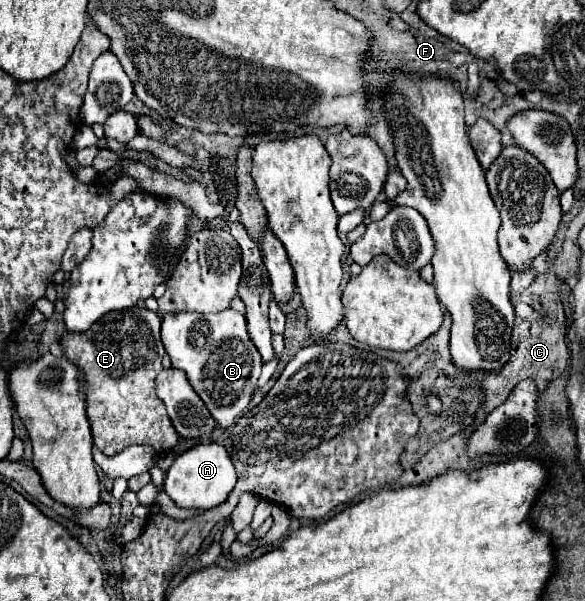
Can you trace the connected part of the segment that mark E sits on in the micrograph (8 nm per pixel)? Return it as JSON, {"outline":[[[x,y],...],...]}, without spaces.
{"outline":[[[134,306],[134,308],[126,308],[126,310],[118,310],[118,312],[110,312],[110,314],[102,316],[102,320],[96,320],[96,322],[90,326],[90,330],[86,330],[86,332],[68,332],[66,336],[60,338],[60,344],[62,344],[62,348],[64,348],[66,358],[68,358],[72,364],[76,364],[76,366],[84,372],[84,382],[88,384],[88,390],[86,390],[86,416],[88,416],[90,430],[92,430],[92,436],[94,436],[94,444],[96,444],[98,450],[100,450],[102,454],[106,454],[106,456],[116,456],[122,448],[132,446],[132,444],[152,444],[154,450],[156,450],[158,454],[162,454],[162,452],[168,452],[170,448],[174,448],[176,442],[178,442],[178,434],[176,434],[176,430],[174,430],[174,426],[172,426],[172,422],[170,422],[170,418],[168,418],[168,414],[166,414],[166,408],[164,408],[162,400],[158,400],[158,396],[154,394],[154,378],[156,378],[158,372],[162,370],[162,356],[164,356],[164,346],[162,346],[162,342],[160,342],[160,320],[162,320],[162,318],[160,318],[156,312],[152,312],[152,310],[148,310],[148,308]]]}

